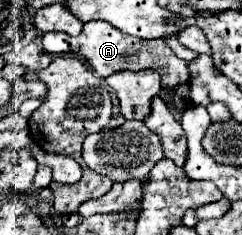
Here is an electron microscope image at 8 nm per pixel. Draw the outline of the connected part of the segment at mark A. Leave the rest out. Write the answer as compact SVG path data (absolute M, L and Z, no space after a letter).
M104 20L86 22L80 36L66 36L64 32L48 32L40 36L40 44L48 54L74 54L86 58L88 64L94 68L98 76L110 76L120 70L156 70L162 76L164 88L174 88L182 82L188 82L188 68L186 62L176 58L176 54L162 42L162 40L136 40L112 28L112 24L104 24Z

